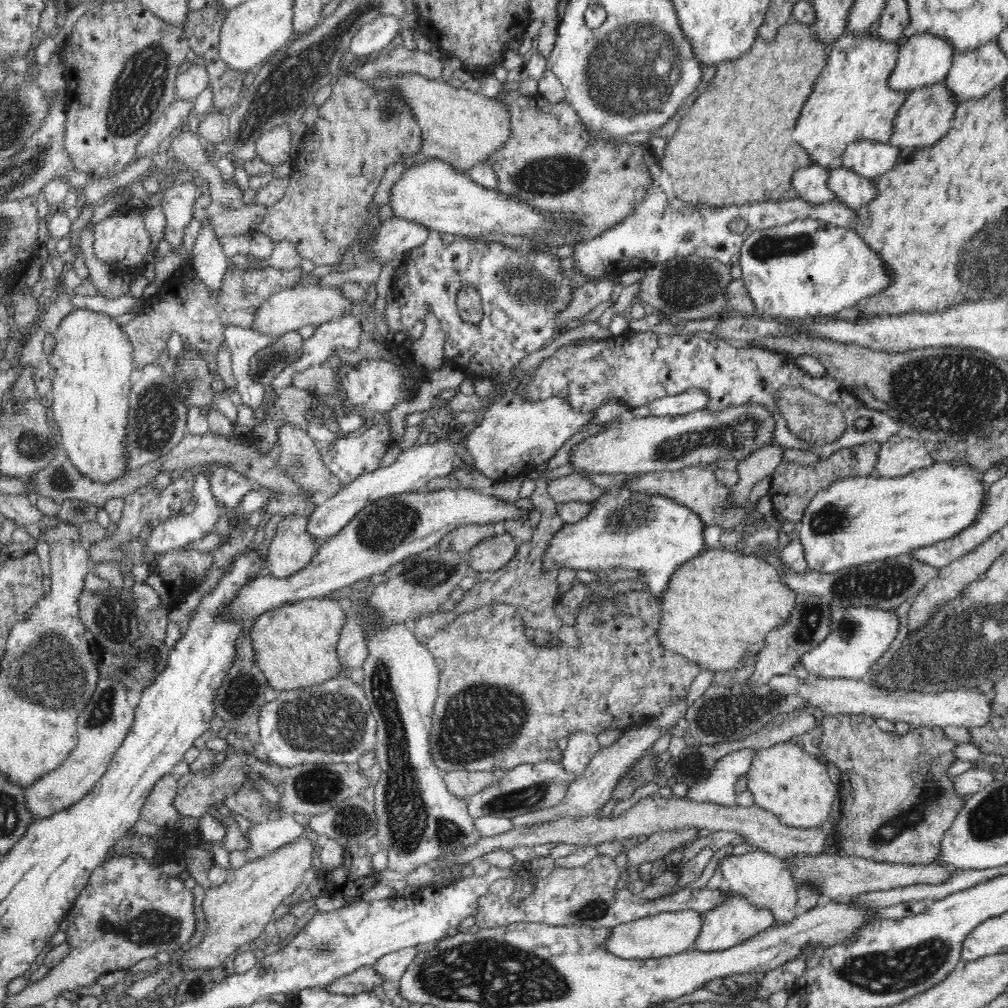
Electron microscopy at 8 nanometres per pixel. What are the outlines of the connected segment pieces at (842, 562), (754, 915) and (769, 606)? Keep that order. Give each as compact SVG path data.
M934 461L930 466L913 470L910 474L900 475L899 477L888 478L878 475L868 475L862 477L858 475L844 476L839 478L833 483L822 487L810 501L810 504L806 507L806 510L801 518L801 522L798 524L798 531L795 537L802 543L804 549L804 558L806 559L807 568L812 571L818 571L821 573L835 573L836 571L858 565L867 565L871 562L878 562L900 556L912 552L914 549L930 546L940 542L942 540L948 540L948 538L954 538L956 534L960 534L962 530L966 530L970 524L974 523L974 520L980 516L982 512L982 504L984 504L984 498L986 498L986 488L981 479L982 473L979 473L974 467L968 465L968 463L960 463L958 461L946 462L946 461Z
M734 893L729 899L724 899L712 910L703 913L702 918L702 930L700 930L700 934L698 934L698 938L696 938L691 949L702 952L728 950L775 924L775 918L770 909L756 907L746 897L738 893Z
M722 548L707 549L702 554L682 563L672 574L662 596L658 598L658 605L660 605L660 630L656 630L657 638L664 646L664 649L680 654L690 661L700 664L701 669L708 669L710 671L732 671L737 670L745 660L747 653L758 655L765 648L765 639L774 630L776 626L782 626L788 622L790 614L794 606L796 606L797 593L794 592L784 581L780 580L780 576L773 565L761 556L761 554L742 555L741 552L724 551Z

